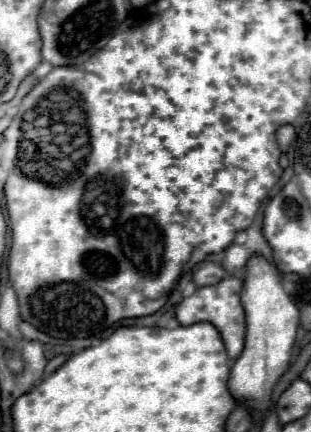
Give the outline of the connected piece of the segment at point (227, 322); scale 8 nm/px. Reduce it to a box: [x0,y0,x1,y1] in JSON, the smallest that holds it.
[175,277,245,359]

